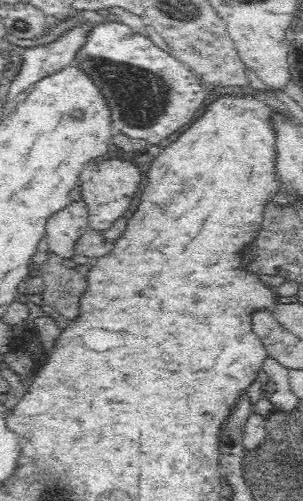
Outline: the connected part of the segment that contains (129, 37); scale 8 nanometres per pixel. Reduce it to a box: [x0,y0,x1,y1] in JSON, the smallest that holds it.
[76,19,208,144]

